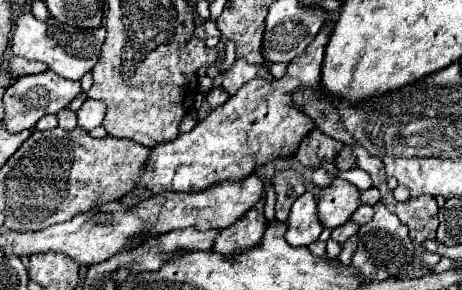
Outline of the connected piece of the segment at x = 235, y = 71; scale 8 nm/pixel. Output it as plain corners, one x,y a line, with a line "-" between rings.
237,57
235,63
227,71
223,71
221,75
223,75
223,89
227,89
229,95
235,95
237,89
243,83
247,83
247,81
251,81
255,77
261,77
261,79
267,79
267,81
273,79
267,65
253,65
249,61
241,59
241,57

